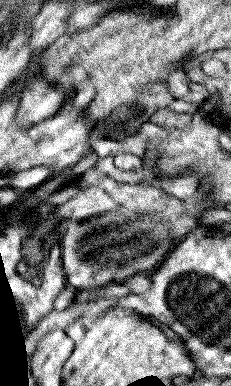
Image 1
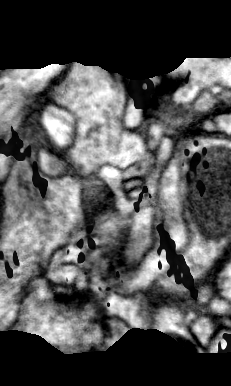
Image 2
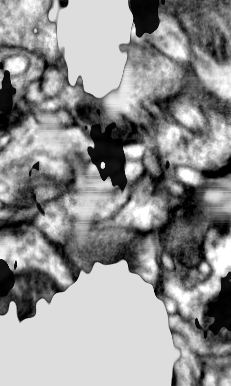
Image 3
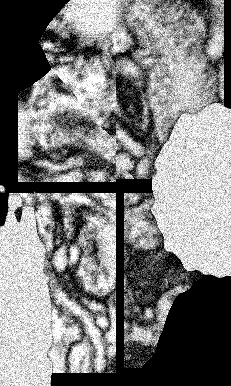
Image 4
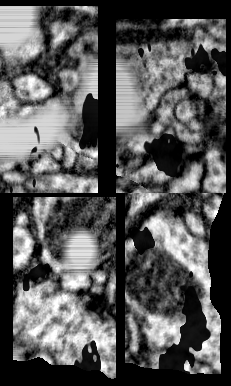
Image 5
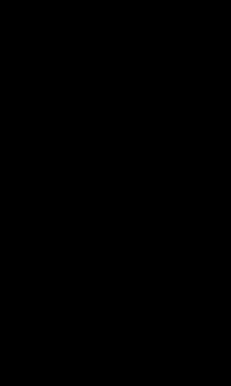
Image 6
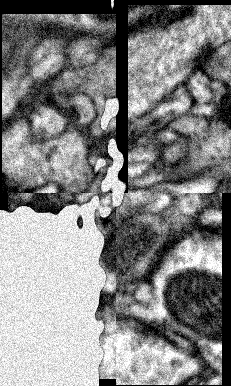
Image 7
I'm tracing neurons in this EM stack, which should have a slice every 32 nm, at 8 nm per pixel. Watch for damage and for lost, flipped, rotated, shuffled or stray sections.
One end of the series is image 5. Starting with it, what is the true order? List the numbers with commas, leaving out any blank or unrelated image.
5, 2, 7, 1, 3, 4

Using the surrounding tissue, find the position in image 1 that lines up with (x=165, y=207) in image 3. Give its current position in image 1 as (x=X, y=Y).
(x=59, y=202)

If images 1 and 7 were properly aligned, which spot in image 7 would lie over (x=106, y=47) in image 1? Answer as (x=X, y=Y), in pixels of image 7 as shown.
(x=111, y=75)

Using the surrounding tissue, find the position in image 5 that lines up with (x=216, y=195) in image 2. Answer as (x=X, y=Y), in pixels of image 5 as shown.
(x=93, y=227)

